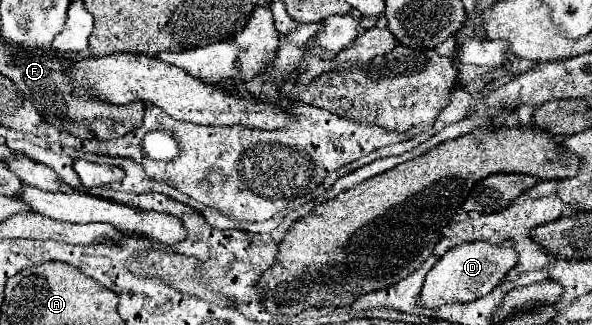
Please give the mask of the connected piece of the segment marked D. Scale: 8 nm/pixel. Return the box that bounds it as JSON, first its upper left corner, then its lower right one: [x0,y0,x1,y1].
[420,241,518,309]

